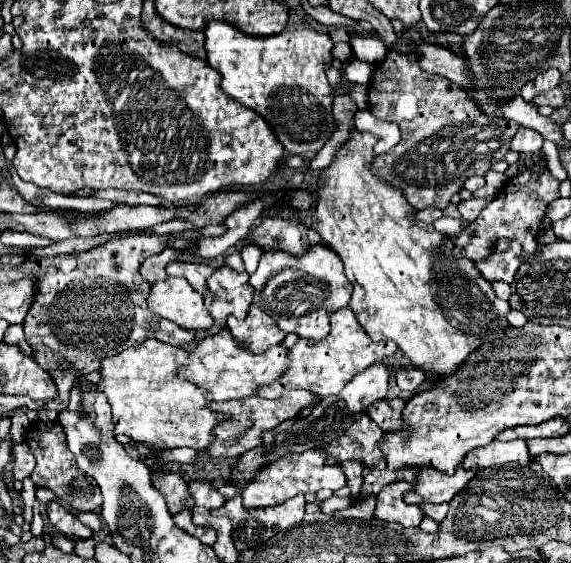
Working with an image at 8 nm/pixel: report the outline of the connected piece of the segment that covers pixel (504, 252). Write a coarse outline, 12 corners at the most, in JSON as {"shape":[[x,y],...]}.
{"shape":[[494,241],[476,267],[488,281],[512,283],[522,263],[518,241]]}

